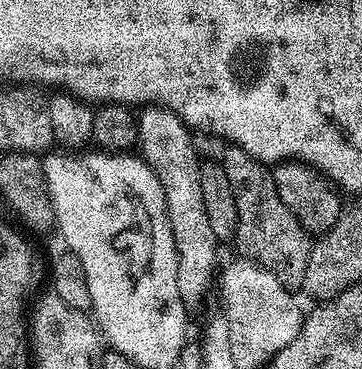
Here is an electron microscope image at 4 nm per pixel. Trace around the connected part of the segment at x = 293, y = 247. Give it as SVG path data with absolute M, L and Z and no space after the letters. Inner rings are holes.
M234 145L228 146L221 162L233 188L233 201L237 201L237 229L233 243L239 246L238 254L272 271L288 291L298 292L305 281L305 268L309 265L313 246L312 236L303 228L301 221L293 217L289 205L281 201L268 164L245 153L243 147Z

